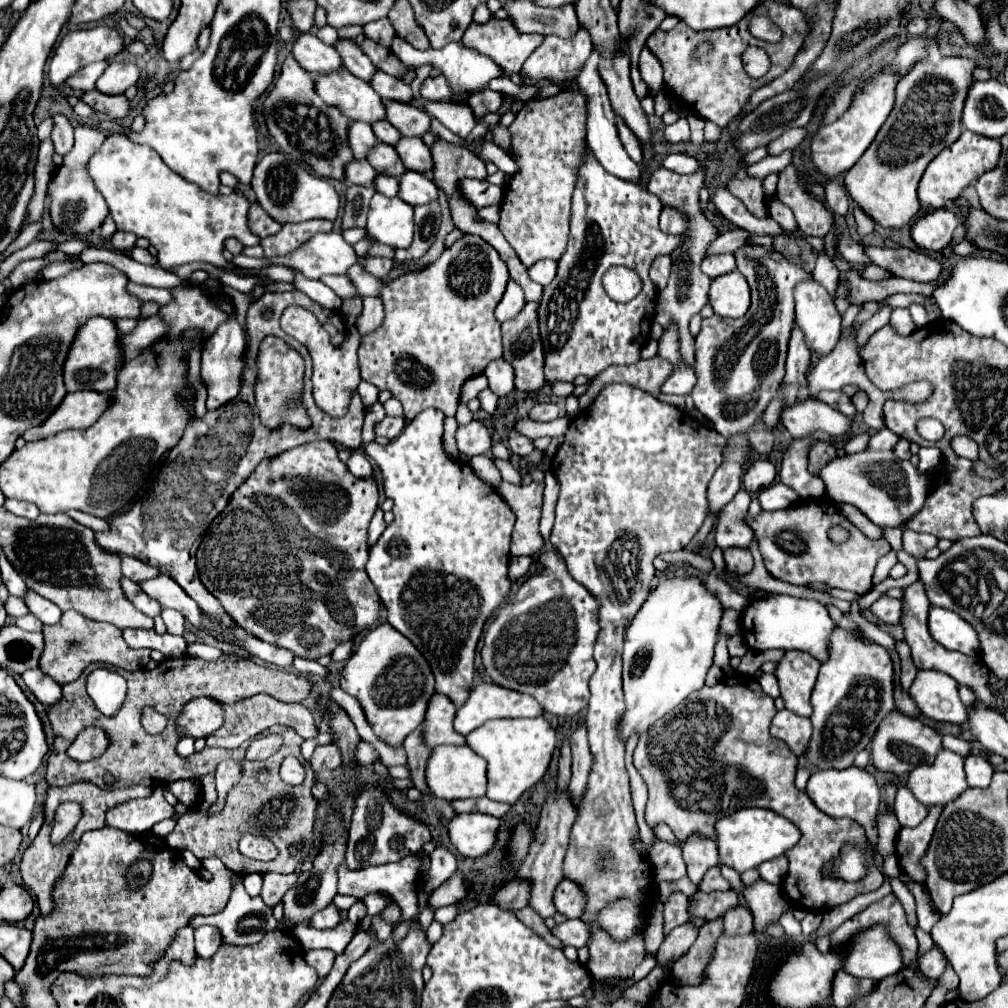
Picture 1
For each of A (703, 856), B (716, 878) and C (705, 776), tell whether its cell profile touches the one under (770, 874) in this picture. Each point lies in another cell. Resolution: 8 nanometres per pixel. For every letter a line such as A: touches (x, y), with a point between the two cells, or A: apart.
A: apart
B: apart
C: touches (787, 869)

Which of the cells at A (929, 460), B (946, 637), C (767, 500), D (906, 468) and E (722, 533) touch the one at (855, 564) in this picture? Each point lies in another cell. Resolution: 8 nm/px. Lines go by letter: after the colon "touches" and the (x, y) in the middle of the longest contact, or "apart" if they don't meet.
A: apart
B: apart
C: touches (781, 509)
D: touches (830, 498)
E: touches (748, 524)

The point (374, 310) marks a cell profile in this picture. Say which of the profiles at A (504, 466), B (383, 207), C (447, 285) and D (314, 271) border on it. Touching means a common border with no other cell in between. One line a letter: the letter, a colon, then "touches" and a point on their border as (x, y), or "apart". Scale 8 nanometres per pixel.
A: apart
B: apart
C: touches (381, 320)
D: apart

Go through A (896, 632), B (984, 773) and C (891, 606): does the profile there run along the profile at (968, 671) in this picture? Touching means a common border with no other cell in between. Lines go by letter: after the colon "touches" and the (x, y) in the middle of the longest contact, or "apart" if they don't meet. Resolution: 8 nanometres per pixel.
A: touches (903, 631)
B: apart
C: touches (901, 610)

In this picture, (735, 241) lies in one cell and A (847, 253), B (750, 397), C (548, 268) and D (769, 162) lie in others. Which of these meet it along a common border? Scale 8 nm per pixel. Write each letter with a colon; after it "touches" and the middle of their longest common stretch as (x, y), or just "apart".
A: apart
B: touches (753, 243)
C: apart
D: apart

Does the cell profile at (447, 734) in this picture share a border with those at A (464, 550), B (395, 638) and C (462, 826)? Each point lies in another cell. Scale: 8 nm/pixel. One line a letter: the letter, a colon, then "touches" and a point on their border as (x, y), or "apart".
A: touches (448, 698)
B: touches (427, 708)
C: apart

